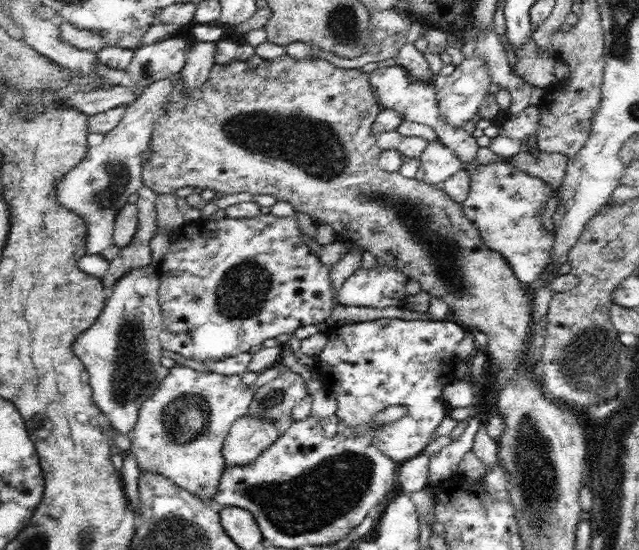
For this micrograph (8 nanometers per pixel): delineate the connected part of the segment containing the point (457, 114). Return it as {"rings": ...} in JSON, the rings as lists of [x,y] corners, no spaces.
{"rings":[[[474,54],[472,58],[464,59],[460,67],[456,67],[455,71],[447,77],[447,81],[443,87],[439,87],[436,91],[437,110],[439,116],[443,118],[443,122],[447,126],[453,128],[463,128],[478,113],[478,109],[483,97],[488,94],[489,87],[493,87],[487,77],[487,70],[481,66],[479,58]]]}

